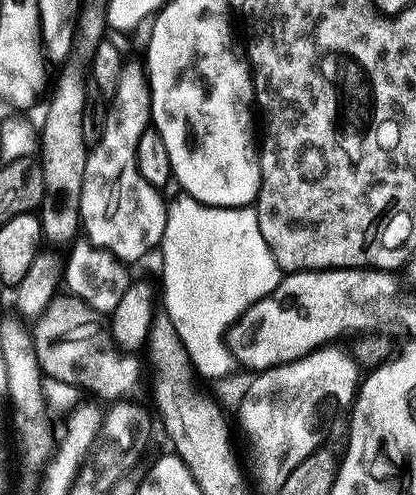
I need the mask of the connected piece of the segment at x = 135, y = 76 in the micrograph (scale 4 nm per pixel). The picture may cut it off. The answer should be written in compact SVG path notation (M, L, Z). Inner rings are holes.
M128 59L121 70L121 78L117 78L117 90L109 98L106 109L104 134L88 151L85 162L85 182L81 186L81 214L79 222L86 239L112 252L116 258L124 262L139 260L151 251L158 249L163 242L165 222L167 221L167 204L163 200L164 193L154 188L145 178L141 178L137 166L137 142L141 142L141 134L152 127L151 122L151 87L147 81L147 69L144 61Z

